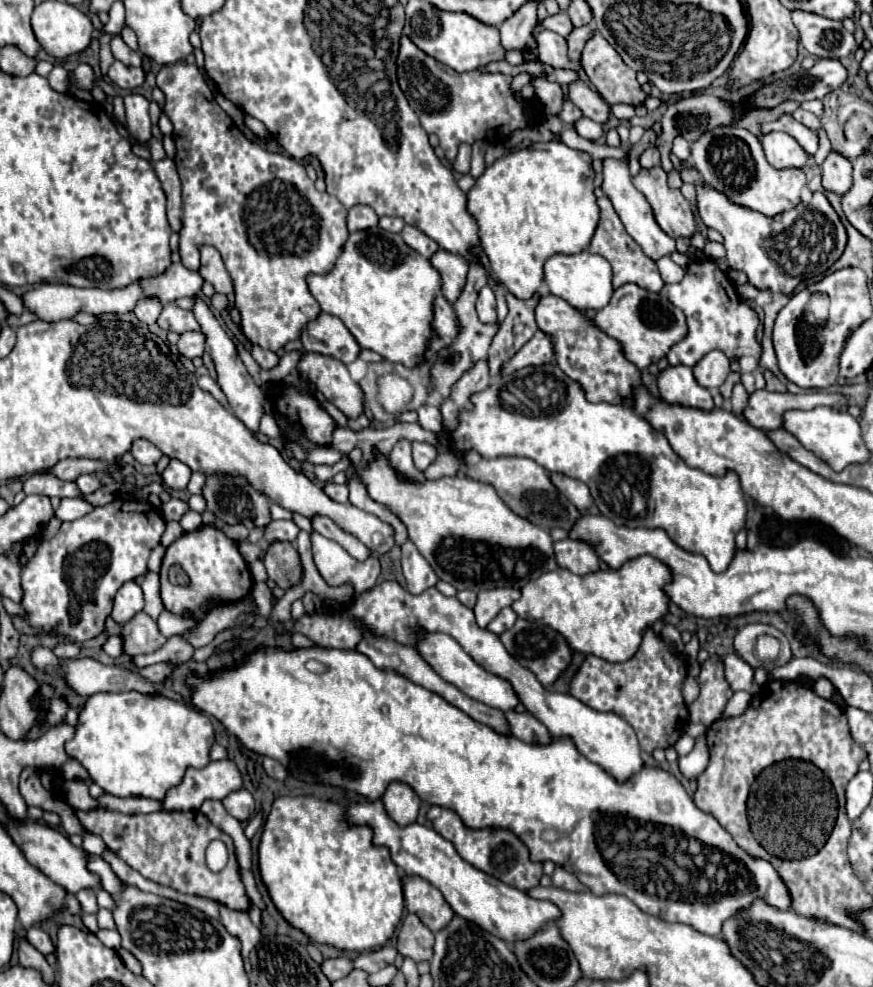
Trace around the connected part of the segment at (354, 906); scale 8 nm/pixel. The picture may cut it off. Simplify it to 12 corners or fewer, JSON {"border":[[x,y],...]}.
{"border":[[277,797],[259,869],[315,943],[383,947],[401,873],[369,825]]}

